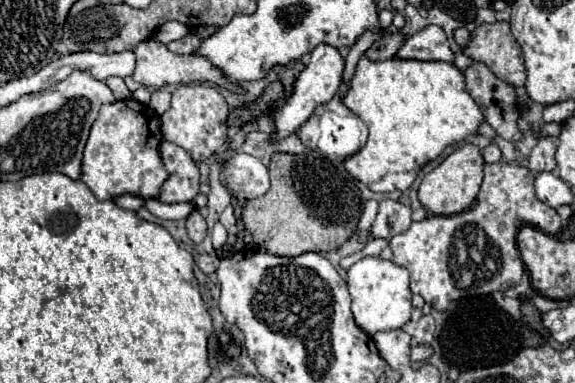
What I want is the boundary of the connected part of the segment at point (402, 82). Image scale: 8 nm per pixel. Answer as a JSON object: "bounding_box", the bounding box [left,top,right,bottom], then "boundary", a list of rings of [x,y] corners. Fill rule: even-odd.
{"bounding_box":[343,56,483,192],"boundary":[[[361,56],[353,78],[349,80],[349,90],[343,96],[343,104],[357,114],[365,124],[369,124],[369,140],[367,144],[349,156],[343,166],[345,170],[369,186],[371,192],[393,192],[407,190],[415,182],[419,170],[435,160],[447,146],[461,142],[469,134],[477,132],[483,114],[473,98],[465,92],[465,78],[461,70],[447,62],[421,62],[421,60],[405,60],[405,58],[389,58],[389,60],[369,60]]]}

